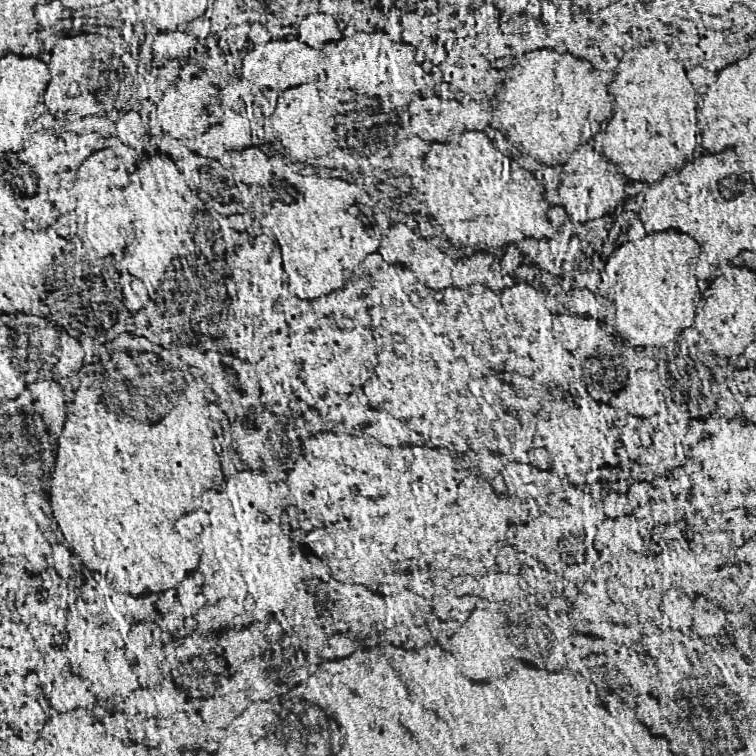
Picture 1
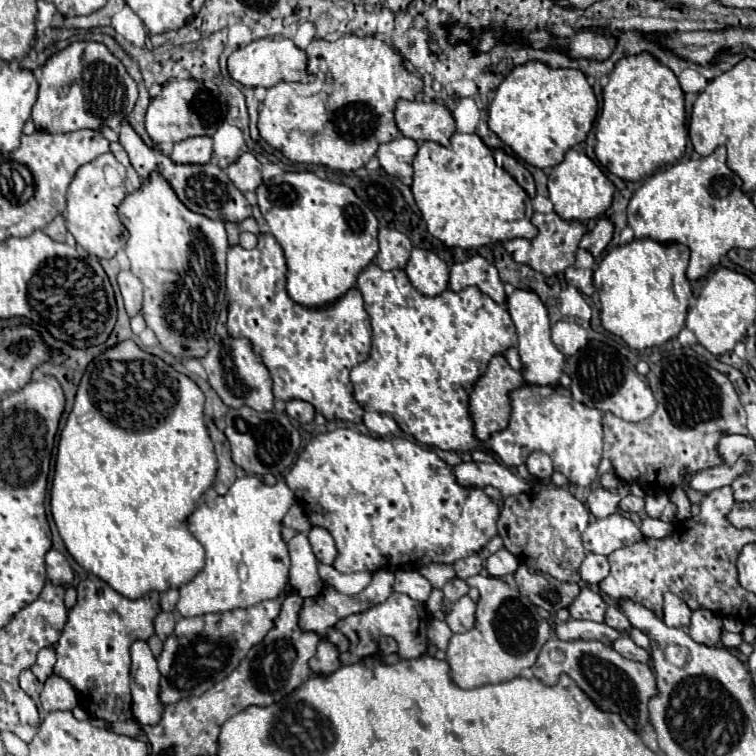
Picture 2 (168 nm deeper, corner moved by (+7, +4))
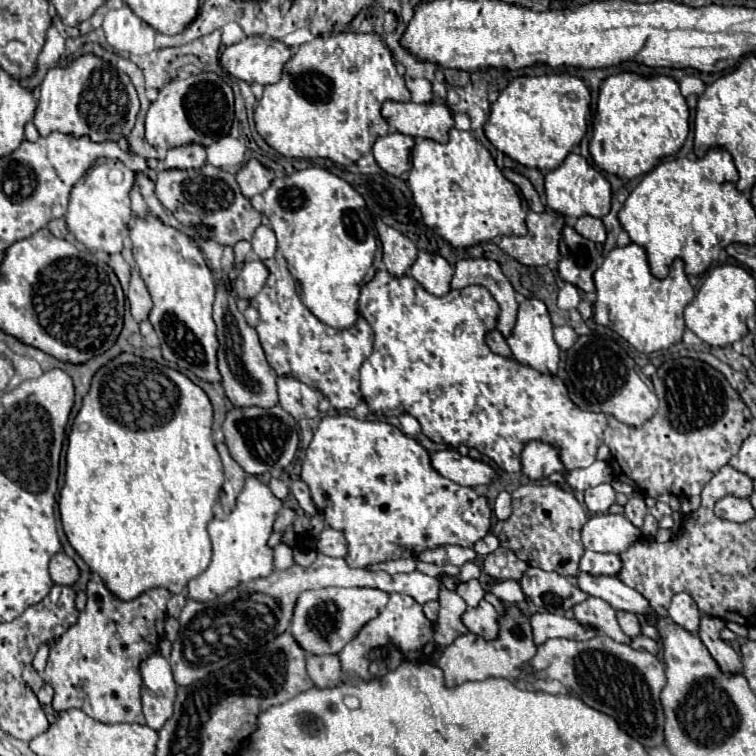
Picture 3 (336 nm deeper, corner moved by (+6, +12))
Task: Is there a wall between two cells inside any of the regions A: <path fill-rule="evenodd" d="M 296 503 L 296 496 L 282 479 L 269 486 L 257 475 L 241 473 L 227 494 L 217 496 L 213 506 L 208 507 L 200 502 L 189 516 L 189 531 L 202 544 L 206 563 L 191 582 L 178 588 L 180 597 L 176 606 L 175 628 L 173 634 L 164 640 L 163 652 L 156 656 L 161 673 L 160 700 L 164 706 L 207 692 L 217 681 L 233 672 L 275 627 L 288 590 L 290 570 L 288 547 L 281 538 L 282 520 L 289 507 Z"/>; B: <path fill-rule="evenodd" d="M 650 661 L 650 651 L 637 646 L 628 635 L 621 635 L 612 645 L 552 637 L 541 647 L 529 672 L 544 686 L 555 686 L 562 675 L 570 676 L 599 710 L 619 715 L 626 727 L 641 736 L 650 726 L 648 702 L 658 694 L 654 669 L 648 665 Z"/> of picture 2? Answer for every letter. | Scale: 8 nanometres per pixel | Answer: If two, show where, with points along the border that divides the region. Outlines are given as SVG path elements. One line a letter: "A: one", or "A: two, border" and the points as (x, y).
A: two, border (286, 591), (283, 590), (272, 599), (262, 599), (246, 607), (177, 616)
B: two, border (612, 645), (622, 655), (647, 663)

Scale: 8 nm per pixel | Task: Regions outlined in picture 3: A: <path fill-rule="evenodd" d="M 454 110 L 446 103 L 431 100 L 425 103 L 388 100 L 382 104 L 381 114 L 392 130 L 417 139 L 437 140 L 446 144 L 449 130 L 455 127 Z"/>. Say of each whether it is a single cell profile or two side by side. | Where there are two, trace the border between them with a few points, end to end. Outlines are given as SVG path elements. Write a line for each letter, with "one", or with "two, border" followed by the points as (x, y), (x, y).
A: one

